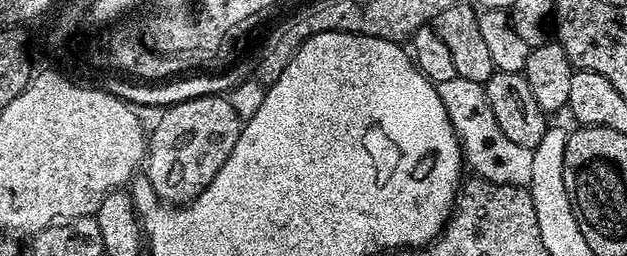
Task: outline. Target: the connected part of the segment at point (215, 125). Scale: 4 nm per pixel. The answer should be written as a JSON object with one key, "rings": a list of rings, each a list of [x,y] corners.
{"rings":[[[222,95],[190,98],[161,111],[162,118],[148,133],[144,177],[158,200],[181,207],[197,202],[198,196],[214,182],[214,176],[224,167],[240,139],[244,120]]]}

